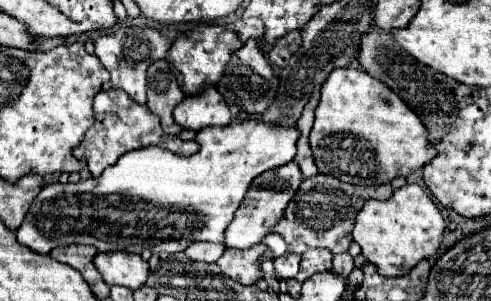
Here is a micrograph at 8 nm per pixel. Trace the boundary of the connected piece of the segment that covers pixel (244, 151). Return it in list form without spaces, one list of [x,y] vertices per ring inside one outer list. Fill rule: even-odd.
[[[233,123],[229,127],[207,127],[197,133],[199,151],[191,157],[179,157],[161,147],[143,147],[125,153],[115,165],[107,167],[99,179],[79,183],[47,183],[31,203],[17,241],[37,253],[49,253],[55,247],[73,243],[93,245],[97,251],[127,253],[179,253],[193,241],[223,243],[223,231],[229,225],[229,207],[241,205],[251,181],[263,171],[281,167],[295,157],[297,129],[279,129],[263,123]]]

